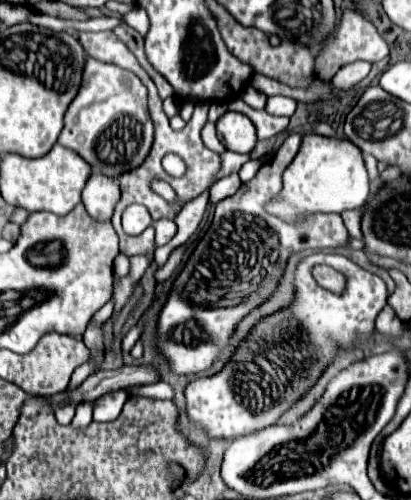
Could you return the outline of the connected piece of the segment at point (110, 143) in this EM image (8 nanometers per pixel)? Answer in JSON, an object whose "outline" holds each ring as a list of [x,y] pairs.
{"outline":[[[88,57],[80,93],[66,111],[58,143],[76,151],[94,173],[118,181],[122,173],[128,173],[146,161],[154,143],[154,123],[148,113],[148,89],[132,71]]]}

